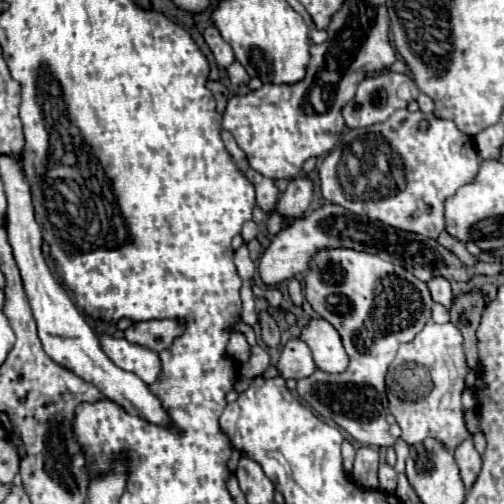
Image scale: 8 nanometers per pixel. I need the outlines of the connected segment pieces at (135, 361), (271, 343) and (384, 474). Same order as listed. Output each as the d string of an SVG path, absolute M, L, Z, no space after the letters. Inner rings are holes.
M109 334L99 336L101 350L113 360L115 366L137 374L145 384L155 384L161 374L161 360L159 354L141 346L133 344L125 338L113 338Z
M269 312L259 314L259 326L261 326L261 338L269 348L275 348L279 344L279 328L275 320L269 316Z
M381 464L379 466L379 490L395 492L395 484L397 484L395 470L389 464Z

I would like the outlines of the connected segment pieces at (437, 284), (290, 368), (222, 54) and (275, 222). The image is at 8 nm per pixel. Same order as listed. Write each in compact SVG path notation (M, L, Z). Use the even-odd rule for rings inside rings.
M431 278L431 282L427 282L429 290L431 290L431 298L433 302L443 304L445 308L451 306L453 300L453 292L451 292L451 284L447 278Z
M293 338L281 350L277 370L279 370L279 376L285 380L289 378L301 380L301 378L311 376L317 370L317 366L311 358L311 350L307 348L307 344L299 338Z
M209 26L209 28L203 32L203 38L205 38L207 46L211 48L211 52L213 52L213 56L215 56L217 66L227 68L227 66L235 60L231 46L221 38L221 34L219 34L219 30L217 30L215 26Z
M271 212L269 218L267 218L267 232L269 232L269 234L277 234L277 232L283 228L285 222L287 222L287 218L285 218L283 214Z

